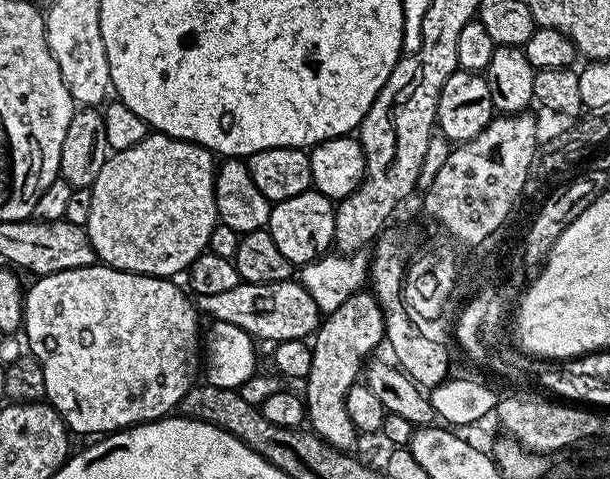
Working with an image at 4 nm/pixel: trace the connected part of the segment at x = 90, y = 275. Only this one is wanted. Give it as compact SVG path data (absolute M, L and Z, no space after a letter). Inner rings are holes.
M98 263L75 267L75 271L59 271L55 275L38 277L32 283L34 285L30 289L28 286L23 297L23 334L25 333L26 339L29 340L28 352L42 365L48 404L57 410L61 420L74 434L108 435L135 425L143 425L147 421L160 421L162 417L170 416L180 406L189 389L198 384L199 370L203 365L203 325L201 329L200 323L197 322L199 310L196 304L184 288L181 290L176 285L176 280L148 277L142 273L124 273L121 269L112 269L109 265Z

